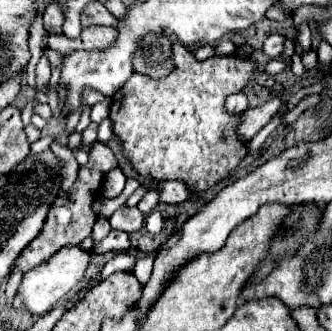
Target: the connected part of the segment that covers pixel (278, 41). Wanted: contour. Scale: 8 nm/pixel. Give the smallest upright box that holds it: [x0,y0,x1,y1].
[262,34,284,58]

